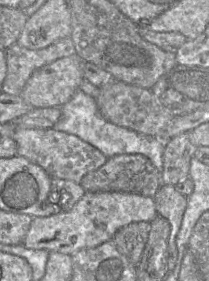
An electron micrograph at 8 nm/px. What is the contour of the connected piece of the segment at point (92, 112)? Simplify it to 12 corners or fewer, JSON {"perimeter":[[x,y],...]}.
{"perimeter":[[78,89],[52,127],[162,170],[165,142],[107,121]]}

